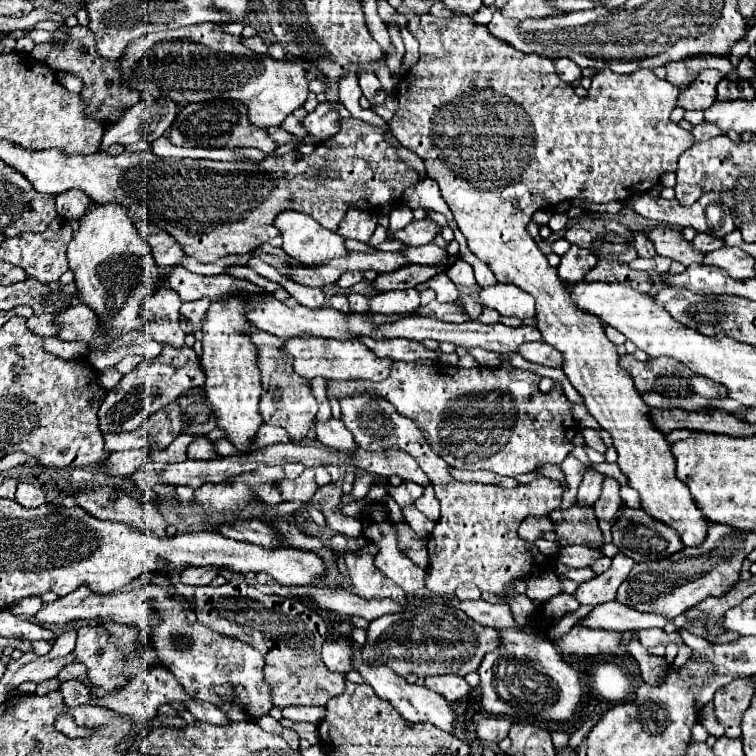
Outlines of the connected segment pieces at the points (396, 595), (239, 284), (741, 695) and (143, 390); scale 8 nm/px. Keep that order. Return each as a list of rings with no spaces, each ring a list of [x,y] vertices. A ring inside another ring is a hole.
[[[347,552],[345,564],[349,568],[353,592],[357,596],[361,596],[363,600],[391,598],[399,606],[407,606],[405,592],[375,568],[373,556],[353,556],[351,552]]]
[[[171,266],[169,274],[165,276],[165,284],[175,290],[183,302],[189,300],[199,300],[203,296],[209,296],[211,300],[223,298],[223,294],[231,294],[231,290],[247,290],[249,294],[255,292],[257,296],[263,296],[263,288],[247,282],[247,280],[237,280],[227,274],[219,276],[201,276],[193,274],[183,266]]]
[[[733,680],[715,692],[713,704],[727,738],[741,738],[741,718],[755,696],[755,688],[745,680]]]
[[[163,346],[163,352],[153,360],[143,360],[133,372],[125,374],[121,382],[107,392],[99,406],[101,432],[131,432],[138,429],[147,418],[175,402],[189,388],[201,388],[205,384],[205,372],[193,348]]]

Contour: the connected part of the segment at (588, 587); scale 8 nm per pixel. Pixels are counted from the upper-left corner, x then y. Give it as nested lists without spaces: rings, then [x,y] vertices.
[[[617,554],[613,558],[613,564],[607,572],[595,576],[589,582],[583,582],[577,590],[575,590],[575,600],[583,606],[595,606],[595,604],[603,604],[609,600],[615,600],[615,592],[619,588],[619,584],[623,582],[623,578],[627,578],[631,566],[633,566],[633,558],[627,558],[625,554]]]

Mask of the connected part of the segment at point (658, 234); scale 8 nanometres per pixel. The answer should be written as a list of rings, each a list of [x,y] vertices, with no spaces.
[[[655,226],[653,230],[637,230],[643,232],[653,244],[659,256],[667,256],[671,260],[677,260],[685,266],[693,264],[693,262],[703,262],[703,252],[691,250],[691,244],[681,236],[679,230],[671,228],[671,226]]]

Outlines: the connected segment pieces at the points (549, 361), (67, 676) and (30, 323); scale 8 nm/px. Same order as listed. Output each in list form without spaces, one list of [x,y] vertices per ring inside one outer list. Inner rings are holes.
[[[529,342],[527,346],[523,346],[523,350],[519,350],[519,354],[525,360],[541,364],[541,366],[561,368],[561,364],[563,364],[563,354],[559,354],[559,350],[555,350],[553,346],[545,344],[545,342]]]
[[[73,662],[73,664],[63,666],[57,678],[59,678],[61,682],[65,682],[65,680],[81,680],[81,682],[83,682],[83,680],[85,680],[85,670],[83,670],[83,666],[81,666],[79,662]]]
[[[51,314],[27,318],[27,328],[33,334],[39,334],[39,336],[55,336],[57,334],[57,326],[53,324],[53,316]]]

